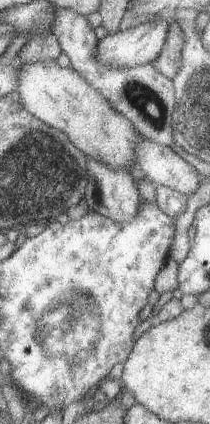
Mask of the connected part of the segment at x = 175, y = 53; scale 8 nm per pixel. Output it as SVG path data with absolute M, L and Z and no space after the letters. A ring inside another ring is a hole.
M176 19L169 24L168 37L163 45L162 51L153 61L153 66L158 73L173 80L181 68L182 51L184 51L184 33Z

